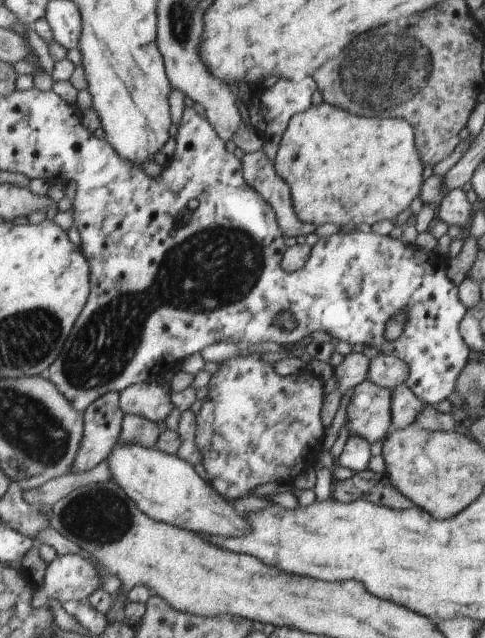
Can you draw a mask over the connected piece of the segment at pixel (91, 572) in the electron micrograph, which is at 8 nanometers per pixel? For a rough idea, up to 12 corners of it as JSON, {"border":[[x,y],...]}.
{"border":[[60,555],[32,605],[86,601],[102,587],[93,561]]}

